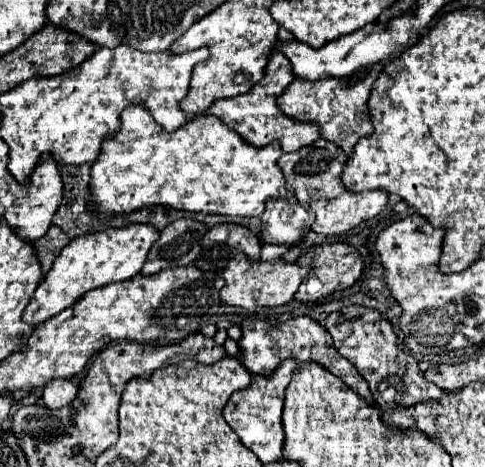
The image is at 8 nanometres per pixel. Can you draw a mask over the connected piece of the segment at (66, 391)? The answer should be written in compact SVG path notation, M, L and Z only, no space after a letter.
M55 379L43 389L43 401L49 409L59 409L69 405L77 397L79 387L71 379Z

